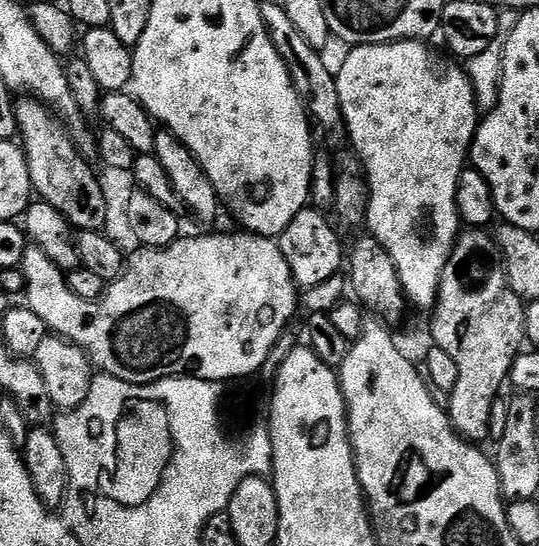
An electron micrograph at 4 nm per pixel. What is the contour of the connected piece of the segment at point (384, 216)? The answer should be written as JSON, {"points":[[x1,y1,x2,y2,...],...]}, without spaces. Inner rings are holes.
{"points":[[397,40,391,44,360,44,349,49,350,52,342,60,342,65,336,68,338,93,342,103,342,117,346,120,346,136,353,151,366,170,366,182,370,185,370,204,366,208,366,228,369,235,376,237,382,243,384,250,392,258,398,271,402,288,406,292,406,299,411,305,418,308,433,309,438,302,438,287,440,278,444,274,444,266,452,254,454,244,460,235,460,221,456,210,456,182,460,178,462,169,467,167,470,146,474,143,474,133,480,123,480,109,478,99,474,97,474,87,466,77,465,67,455,62,449,55,441,56,430,49,429,43,421,40]]}

